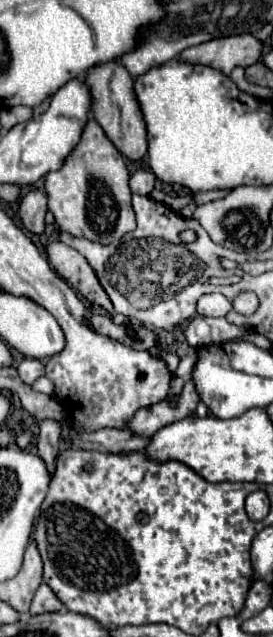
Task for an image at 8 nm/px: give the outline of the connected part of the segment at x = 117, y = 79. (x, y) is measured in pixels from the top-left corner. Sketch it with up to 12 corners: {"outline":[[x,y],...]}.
{"outline":[[118,59],[90,67],[94,119],[132,161],[148,151],[134,79]]}

